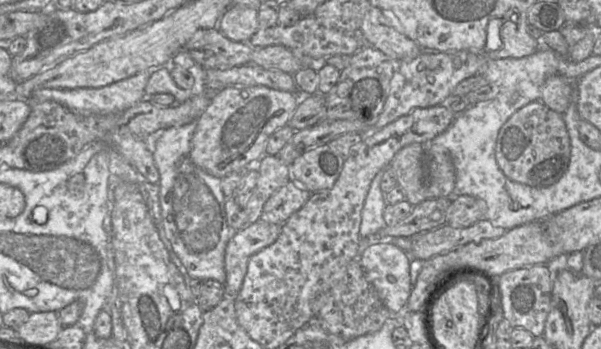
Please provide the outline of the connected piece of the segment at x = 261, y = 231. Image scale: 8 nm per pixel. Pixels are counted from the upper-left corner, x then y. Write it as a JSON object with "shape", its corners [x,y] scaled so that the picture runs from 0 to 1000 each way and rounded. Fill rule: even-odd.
{"shape":[[[429,630],[398,662],[386,662],[373,736],[376,805],[374,848],[393,851],[411,779],[419,731],[454,699],[468,668],[469,645]]]}

